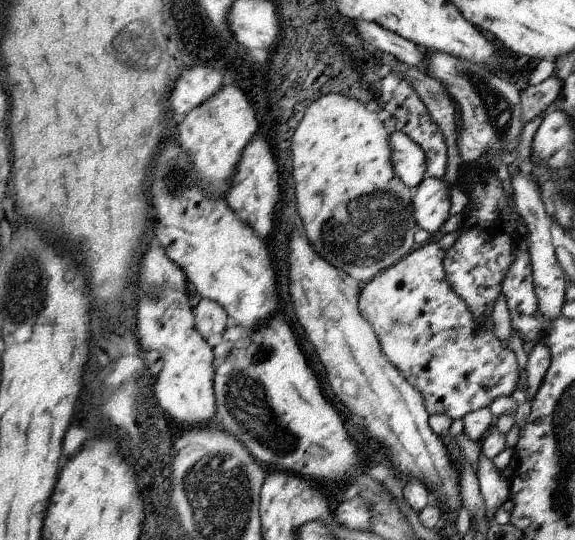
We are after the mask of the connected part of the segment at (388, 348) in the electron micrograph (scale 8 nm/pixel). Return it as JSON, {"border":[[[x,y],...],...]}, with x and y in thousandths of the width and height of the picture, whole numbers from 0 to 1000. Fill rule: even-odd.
{"border":[[[741,450],[706,472],[675,502],[664,502],[643,524],[626,528],[623,576],[650,609],[668,661],[703,694],[703,702],[730,724],[744,769],[769,765],[776,772],[803,776],[810,765],[852,754],[866,735],[887,735],[901,717],[901,676],[887,646],[873,646],[856,620],[856,591],[831,602],[814,565],[783,535],[772,517],[772,461],[762,450]]]}

